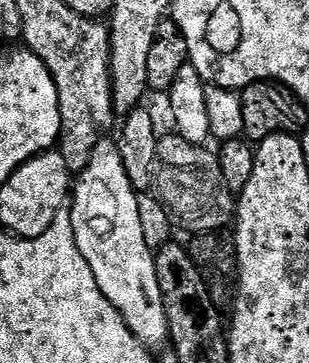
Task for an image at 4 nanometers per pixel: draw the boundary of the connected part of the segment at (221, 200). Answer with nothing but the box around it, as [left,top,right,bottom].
[155,132,235,232]

